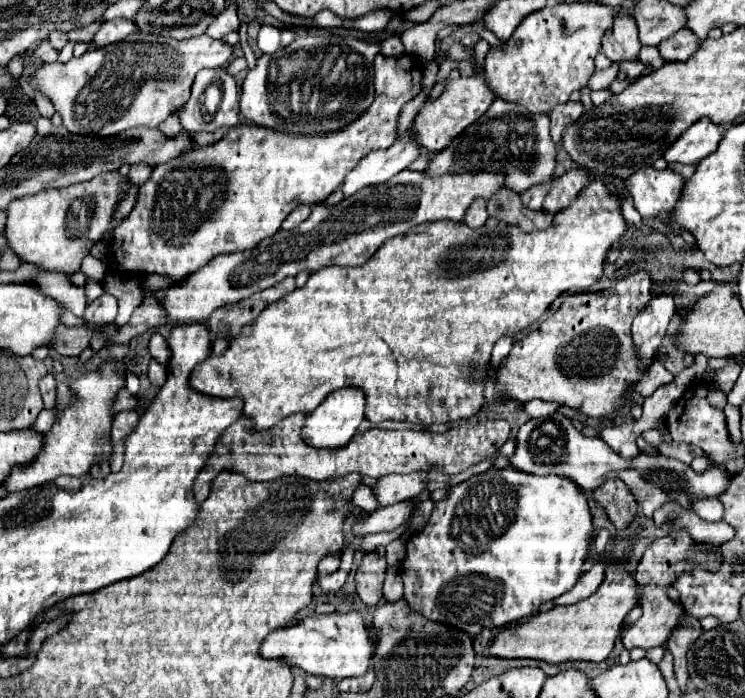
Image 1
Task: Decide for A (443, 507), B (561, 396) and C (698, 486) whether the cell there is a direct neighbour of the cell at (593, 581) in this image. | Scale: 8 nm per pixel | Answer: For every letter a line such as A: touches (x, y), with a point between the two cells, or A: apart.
A: touches (569, 590)
B: apart
C: apart

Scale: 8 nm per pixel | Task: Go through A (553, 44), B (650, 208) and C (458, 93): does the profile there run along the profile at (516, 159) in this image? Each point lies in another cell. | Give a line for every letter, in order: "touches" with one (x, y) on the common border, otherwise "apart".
A: touches (520, 105)
B: apart
C: touches (465, 128)

